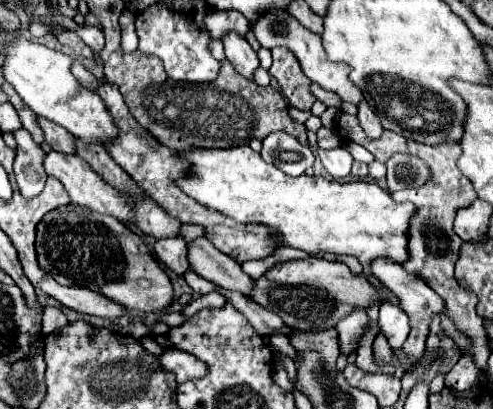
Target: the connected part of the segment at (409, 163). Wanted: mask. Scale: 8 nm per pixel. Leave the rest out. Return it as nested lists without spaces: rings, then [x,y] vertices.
[[[396,153],[386,161],[386,169],[386,183],[390,193],[406,187],[422,187],[430,181],[428,165],[416,155]]]

